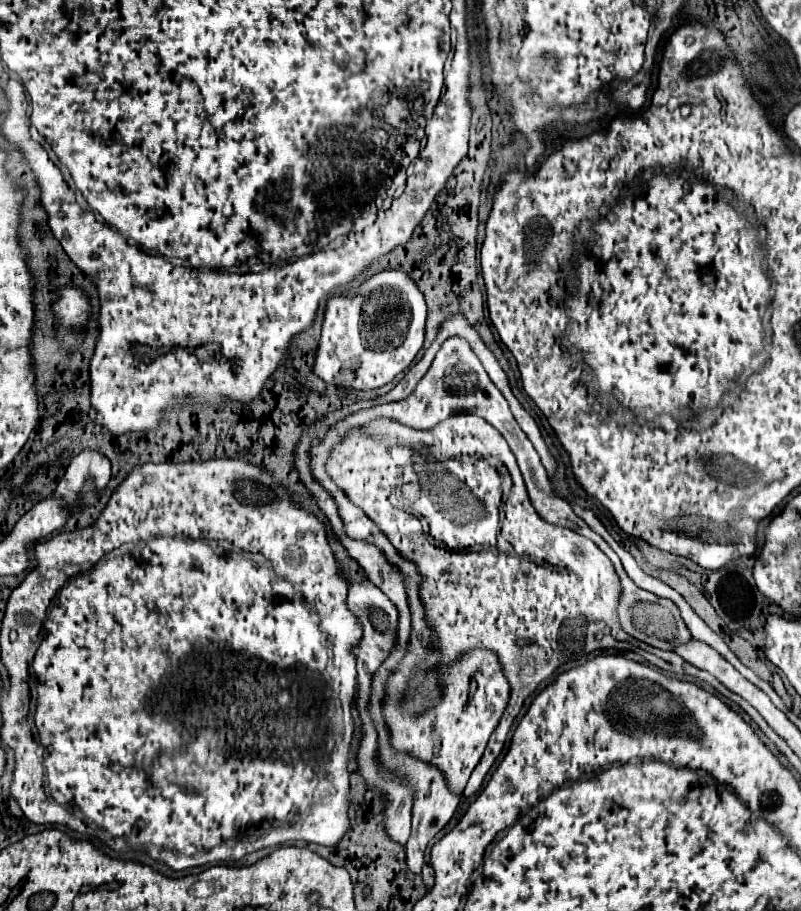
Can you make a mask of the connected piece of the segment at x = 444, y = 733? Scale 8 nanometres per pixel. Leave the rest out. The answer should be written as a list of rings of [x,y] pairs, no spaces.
[[[489,650],[469,652],[465,658],[457,660],[449,668],[445,668],[445,676],[447,678],[443,678],[443,700],[439,706],[423,712],[421,716],[417,716],[413,720],[409,720],[405,714],[401,714],[403,708],[397,708],[395,702],[385,700],[383,718],[385,718],[385,724],[387,724],[389,734],[391,734],[393,750],[405,752],[411,758],[417,758],[421,762],[433,764],[443,774],[443,778],[447,778],[449,790],[453,794],[461,794],[471,772],[473,772],[473,768],[479,764],[479,760],[483,756],[483,750],[487,746],[491,732],[495,730],[495,726],[501,720],[501,714],[503,714],[507,700],[509,700],[509,682],[501,672],[501,666],[499,666],[495,654],[491,654]]]

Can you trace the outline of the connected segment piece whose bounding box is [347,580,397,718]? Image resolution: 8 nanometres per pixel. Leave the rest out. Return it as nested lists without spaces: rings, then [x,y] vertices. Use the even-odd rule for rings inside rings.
[[[349,582],[347,588],[347,606],[349,610],[355,610],[359,624],[363,626],[363,636],[359,640],[359,644],[355,644],[355,660],[357,660],[357,698],[355,698],[355,706],[359,710],[361,718],[369,716],[369,690],[371,690],[371,678],[373,672],[381,666],[381,662],[389,656],[395,638],[397,638],[397,608],[393,606],[393,602],[371,582]]]

